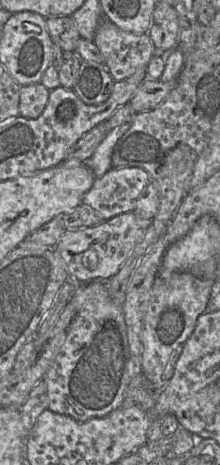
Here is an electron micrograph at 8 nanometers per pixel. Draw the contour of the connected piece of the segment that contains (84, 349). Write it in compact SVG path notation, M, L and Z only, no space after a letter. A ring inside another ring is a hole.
M105 280L76 285L71 303L75 315L65 341L44 376L48 408L79 422L103 417L120 408L129 380L129 345L122 305L112 300Z

